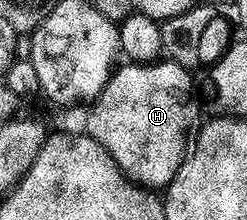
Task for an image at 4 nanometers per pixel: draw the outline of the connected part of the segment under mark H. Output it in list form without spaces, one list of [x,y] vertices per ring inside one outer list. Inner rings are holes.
[[[169,59],[150,64],[127,62],[124,65],[124,68],[123,65],[116,67],[101,94],[95,97],[90,105],[92,108],[87,116],[85,132],[105,146],[113,162],[128,180],[133,180],[148,190],[163,190],[183,165],[189,151],[187,131],[196,127],[195,119],[199,116],[199,104],[195,101],[195,84],[191,81],[192,73]]]

